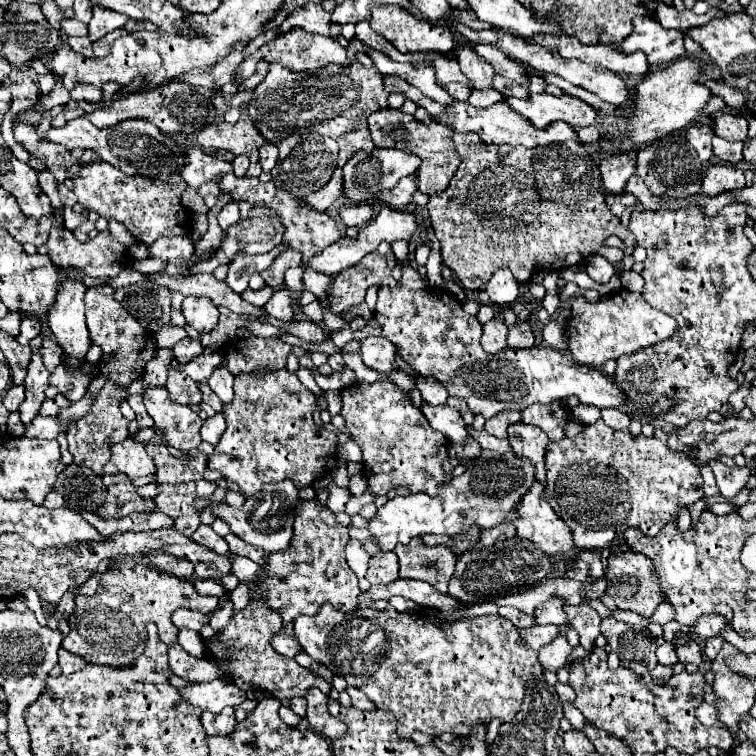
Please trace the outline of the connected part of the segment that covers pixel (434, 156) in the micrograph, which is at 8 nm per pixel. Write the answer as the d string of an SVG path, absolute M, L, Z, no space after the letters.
M379 109L377 113L369 115L369 131L371 131L371 139L375 143L375 147L391 147L391 149L409 149L409 153L417 153L417 157L421 159L421 165L417 169L417 177L419 177L419 191L425 195L437 195L441 191L447 189L457 165L459 165L459 157L457 151L453 147L451 135L453 131L447 125L439 125L439 123L421 123L417 121L413 115L403 113L401 109Z

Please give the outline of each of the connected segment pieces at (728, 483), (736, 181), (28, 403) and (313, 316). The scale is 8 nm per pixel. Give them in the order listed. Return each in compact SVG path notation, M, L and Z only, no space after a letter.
M711 461L709 465L715 473L717 487L723 497L735 497L741 491L741 487L745 487L747 477L751 475L751 467L747 467L747 465L745 467L727 467L721 461Z
M713 165L707 169L707 175L703 179L703 193L711 197L723 191L733 191L733 189L743 189L743 187L745 187L743 171L735 167Z
M33 351L33 359L31 359L31 365L25 377L25 401L19 407L21 421L25 427L31 425L33 417L39 413L41 403L45 401L45 389L49 387L49 375L51 373L43 367L39 351Z
M317 300L302 307L302 311L309 319L315 323L322 321L322 308Z

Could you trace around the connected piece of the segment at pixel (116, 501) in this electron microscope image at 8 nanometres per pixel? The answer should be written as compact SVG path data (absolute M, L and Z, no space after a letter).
M123 473L103 475L103 483L107 485L107 501L97 509L101 517L105 515L125 515L131 511L150 513L154 511L155 503L152 498L142 498L135 493L133 483Z

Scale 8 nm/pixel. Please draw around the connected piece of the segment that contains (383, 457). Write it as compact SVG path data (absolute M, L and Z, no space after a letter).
M393 381L353 383L341 391L341 401L343 407L339 415L363 451L363 473L371 495L387 495L387 491L397 485L409 487L411 493L435 495L451 481L441 467L443 461L449 459L447 439L425 421L425 415Z

